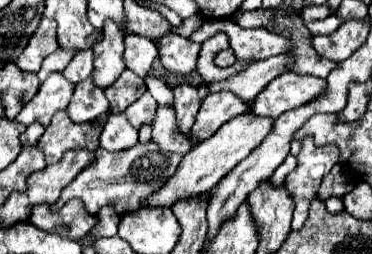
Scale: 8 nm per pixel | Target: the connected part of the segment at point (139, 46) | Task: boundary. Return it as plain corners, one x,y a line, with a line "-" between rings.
135,33
125,35
125,53
123,53
125,69
133,71
139,77
145,77
155,57
157,57
157,49
151,39

